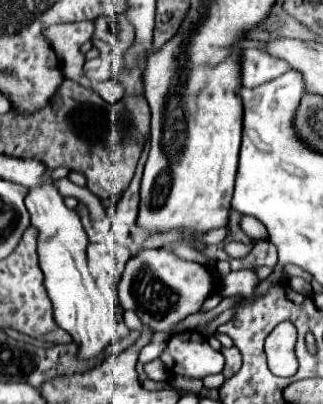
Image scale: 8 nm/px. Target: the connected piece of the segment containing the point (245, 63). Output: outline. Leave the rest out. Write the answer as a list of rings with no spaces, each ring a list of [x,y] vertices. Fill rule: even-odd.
[[[247,48],[239,54],[241,64],[241,84],[263,84],[279,74],[287,72],[287,62],[279,62],[279,58],[271,58],[257,48]]]

